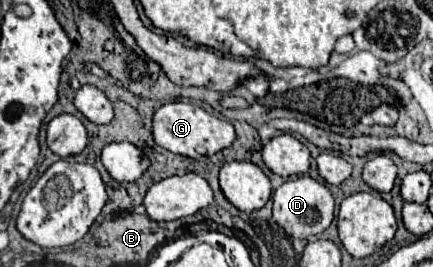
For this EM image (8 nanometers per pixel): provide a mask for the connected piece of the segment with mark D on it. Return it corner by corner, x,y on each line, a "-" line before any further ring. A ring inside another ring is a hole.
299,176
299,178
291,178
287,182
283,182
275,194
273,194
273,220
293,238
299,238
299,240
307,240
309,236
319,236
325,228
331,226
333,222
333,196
329,192
329,188
317,180
313,180
311,176

